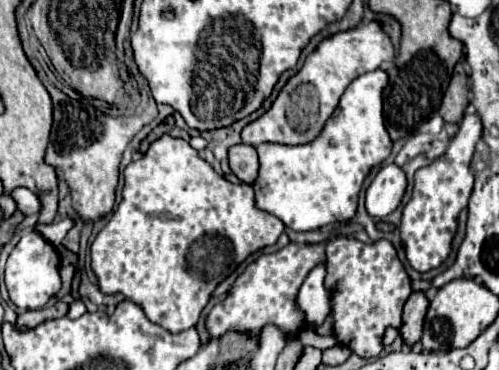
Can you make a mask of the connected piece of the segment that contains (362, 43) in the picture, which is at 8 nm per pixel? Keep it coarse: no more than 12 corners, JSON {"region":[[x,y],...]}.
{"region":[[378,19],[322,39],[242,141],[314,141],[356,77],[394,61]]}

